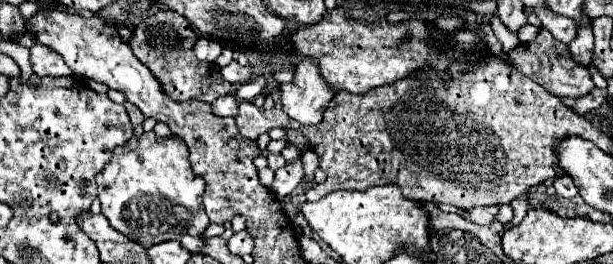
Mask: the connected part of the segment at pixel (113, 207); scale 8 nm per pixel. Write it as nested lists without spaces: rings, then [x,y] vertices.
[[[153,130],[117,148],[107,166],[97,174],[101,212],[109,224],[145,248],[167,240],[181,240],[183,234],[203,236],[209,226],[203,208],[205,182],[193,174],[187,154],[181,138],[161,138]]]

